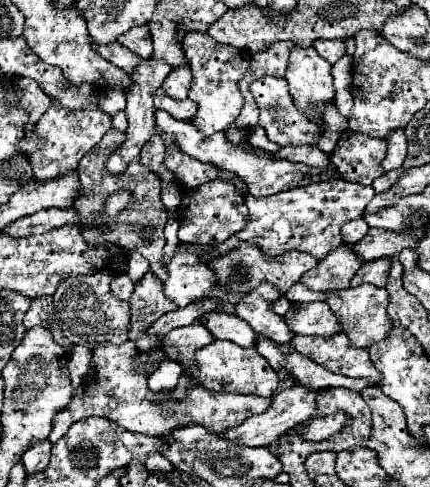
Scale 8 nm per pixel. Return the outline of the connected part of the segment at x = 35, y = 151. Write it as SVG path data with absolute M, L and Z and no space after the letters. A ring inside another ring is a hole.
M52 100L52 106L46 110L46 114L36 124L34 136L26 136L20 140L18 150L22 154L28 154L34 178L38 180L56 180L58 176L64 176L68 172L74 172L80 158L100 142L100 138L112 128L110 116L100 112L96 104L92 104L88 110L64 110L56 100Z

